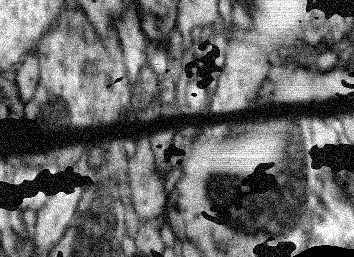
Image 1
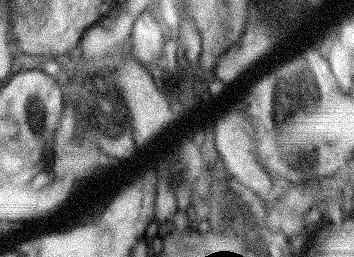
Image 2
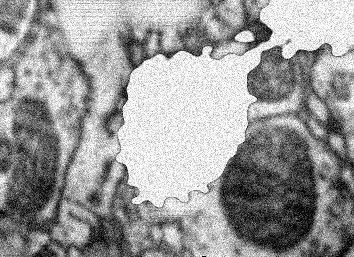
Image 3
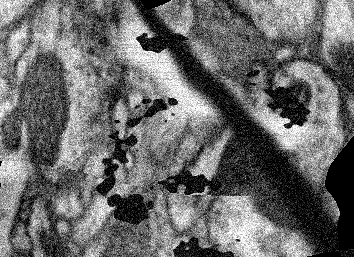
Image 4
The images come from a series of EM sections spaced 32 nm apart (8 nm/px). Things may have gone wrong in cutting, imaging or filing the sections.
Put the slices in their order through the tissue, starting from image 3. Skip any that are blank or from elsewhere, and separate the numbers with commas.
3, 2, 4, 1

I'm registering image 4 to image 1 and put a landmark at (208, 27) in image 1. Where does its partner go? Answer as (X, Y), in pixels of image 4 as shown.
(169, 14)

